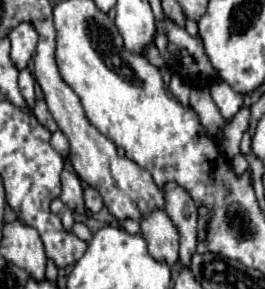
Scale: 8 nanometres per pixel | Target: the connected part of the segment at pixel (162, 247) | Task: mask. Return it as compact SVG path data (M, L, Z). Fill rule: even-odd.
M156 208L148 216L144 216L140 220L140 228L148 242L148 252L156 260L164 260L168 264L174 264L178 260L180 232L162 208Z

